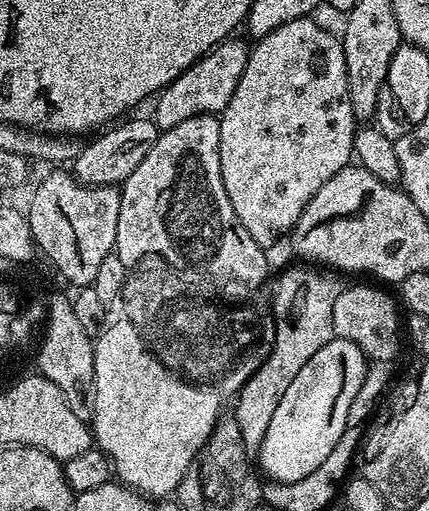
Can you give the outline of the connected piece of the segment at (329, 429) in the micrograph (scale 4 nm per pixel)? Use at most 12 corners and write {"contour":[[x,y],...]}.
{"contour":[[336,337],[280,397],[256,451],[304,481],[348,427],[366,354]]}

